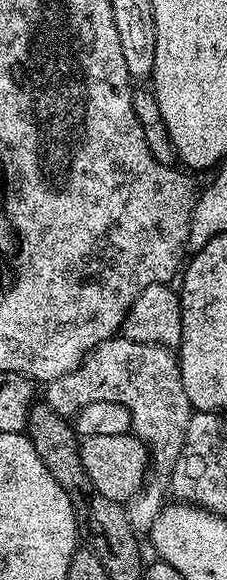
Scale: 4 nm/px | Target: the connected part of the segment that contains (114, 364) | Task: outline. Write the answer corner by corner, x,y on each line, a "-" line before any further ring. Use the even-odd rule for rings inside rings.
116,335
112,337
110,341
100,341
98,345
94,346
94,348
92,348
90,352
86,354
85,360
82,361
82,363
79,364
78,367
73,371
69,371
65,375
55,377
52,381
46,382
45,389
47,389
45,403
53,411
57,411
59,416
66,418
70,418
72,415
78,413
81,407
85,407
85,403
93,403
94,401
116,401
117,403
121,403
124,405
124,407
126,407
127,410
131,412
132,422
139,423
139,421
143,421
143,430
141,430
141,436
144,442
149,444
152,455
151,463
154,467
154,470
156,467
157,470
164,471
164,473
169,473
172,471
175,461
180,455
180,451
185,439
185,433
187,433
187,427
189,427
193,410
191,408
191,404
189,403
189,399
185,395
185,387
181,383
181,371
179,370
179,362
177,360
176,354
172,352
168,346
150,345
149,343
137,343
136,341
130,341
130,339
125,336

